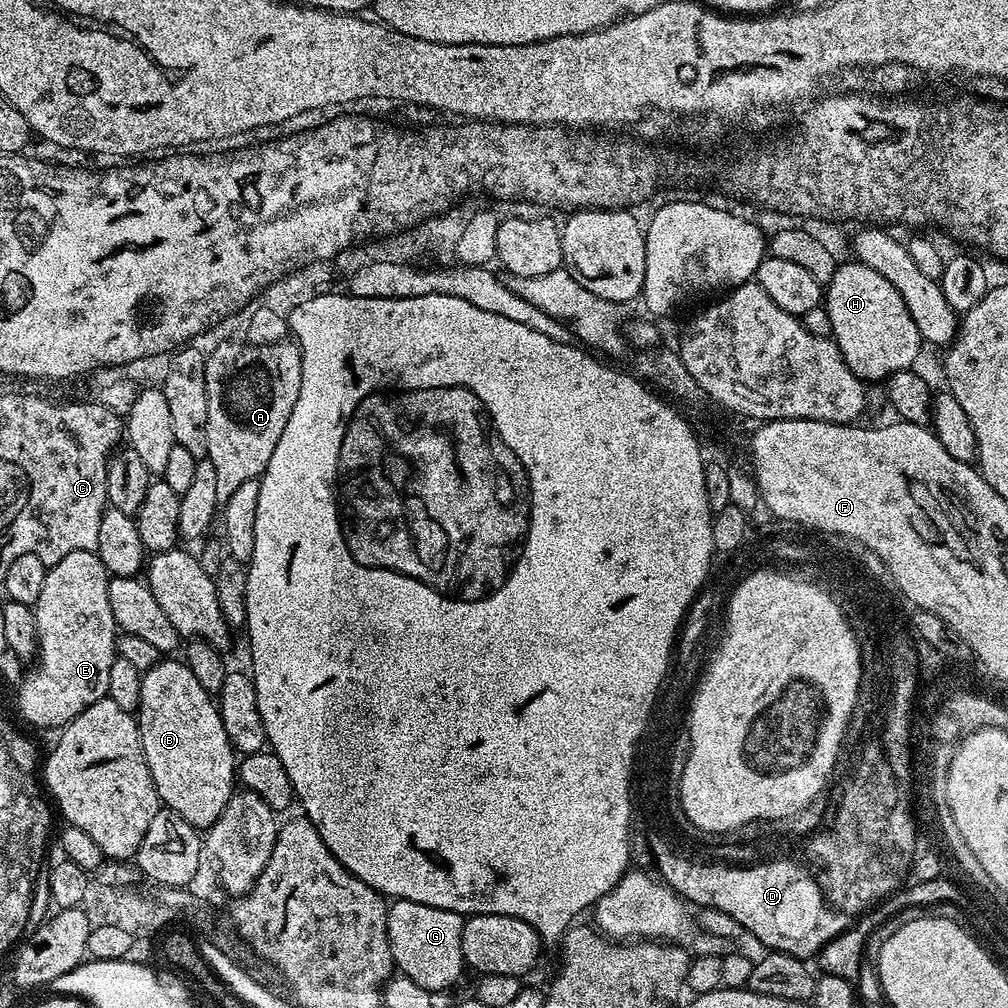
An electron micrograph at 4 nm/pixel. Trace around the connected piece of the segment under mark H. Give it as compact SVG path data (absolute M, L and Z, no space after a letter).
M859 262L837 263L834 278L822 292L822 306L830 316L830 336L842 354L846 366L865 382L887 381L895 372L913 367L920 356L922 341L902 294L870 266Z

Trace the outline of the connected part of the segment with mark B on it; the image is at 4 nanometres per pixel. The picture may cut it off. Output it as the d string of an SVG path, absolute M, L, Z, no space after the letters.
M161 659L149 672L143 673L138 723L142 750L161 805L182 814L182 818L197 830L207 830L211 824L216 824L218 814L226 810L226 802L230 802L238 784L238 756L230 738L226 738L226 726L222 726L217 701L202 690L198 678L194 678L183 659Z

